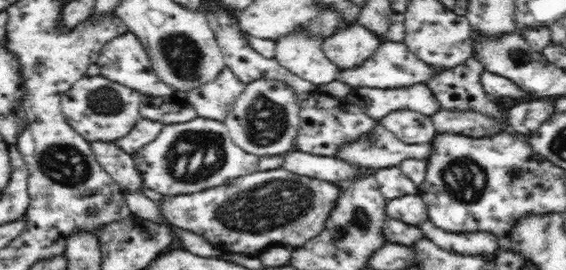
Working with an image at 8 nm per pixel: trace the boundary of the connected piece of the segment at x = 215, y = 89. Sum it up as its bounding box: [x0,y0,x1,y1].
[185,67,245,122]

